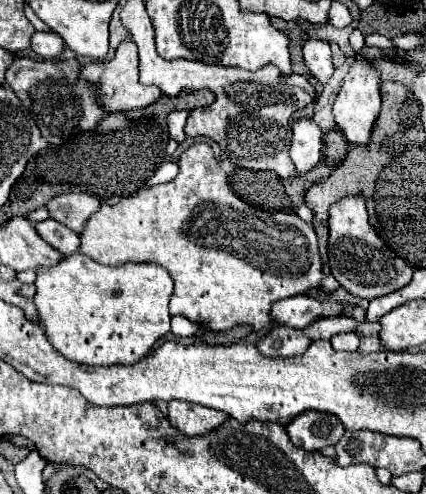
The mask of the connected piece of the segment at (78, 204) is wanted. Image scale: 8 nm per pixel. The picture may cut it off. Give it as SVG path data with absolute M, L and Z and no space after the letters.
M60 194L46 204L46 210L52 220L68 226L74 232L82 232L82 222L86 222L86 218L98 210L98 206L100 202L88 194Z

